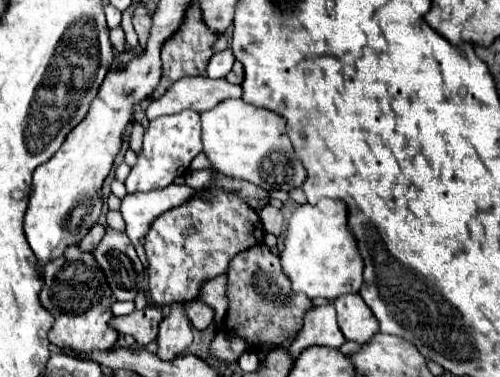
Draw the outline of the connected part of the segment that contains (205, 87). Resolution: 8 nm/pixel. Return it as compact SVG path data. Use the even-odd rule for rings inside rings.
M190 76L190 78L180 78L170 86L170 90L162 98L152 100L146 108L146 114L148 120L154 120L158 116L178 114L186 108L194 112L204 112L214 108L222 100L240 98L240 96L242 96L242 88L226 82L224 78L212 80L206 76Z

